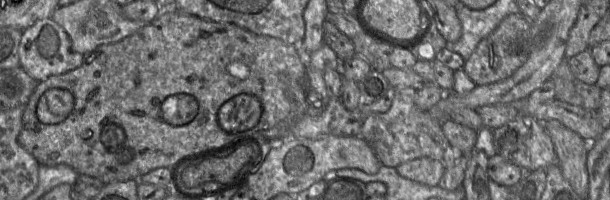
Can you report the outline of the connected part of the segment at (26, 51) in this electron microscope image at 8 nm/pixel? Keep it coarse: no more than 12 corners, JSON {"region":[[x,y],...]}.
{"region":[[52,18],[22,31],[20,67],[37,82],[74,70],[72,49]]}

